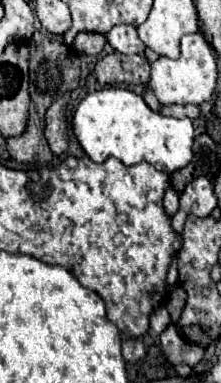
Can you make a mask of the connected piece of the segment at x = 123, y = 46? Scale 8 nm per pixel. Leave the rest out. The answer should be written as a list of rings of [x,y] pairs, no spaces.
[[[115,25],[109,33],[107,33],[107,41],[109,45],[125,55],[135,55],[135,53],[143,53],[145,45],[137,35],[137,29],[133,25]]]

